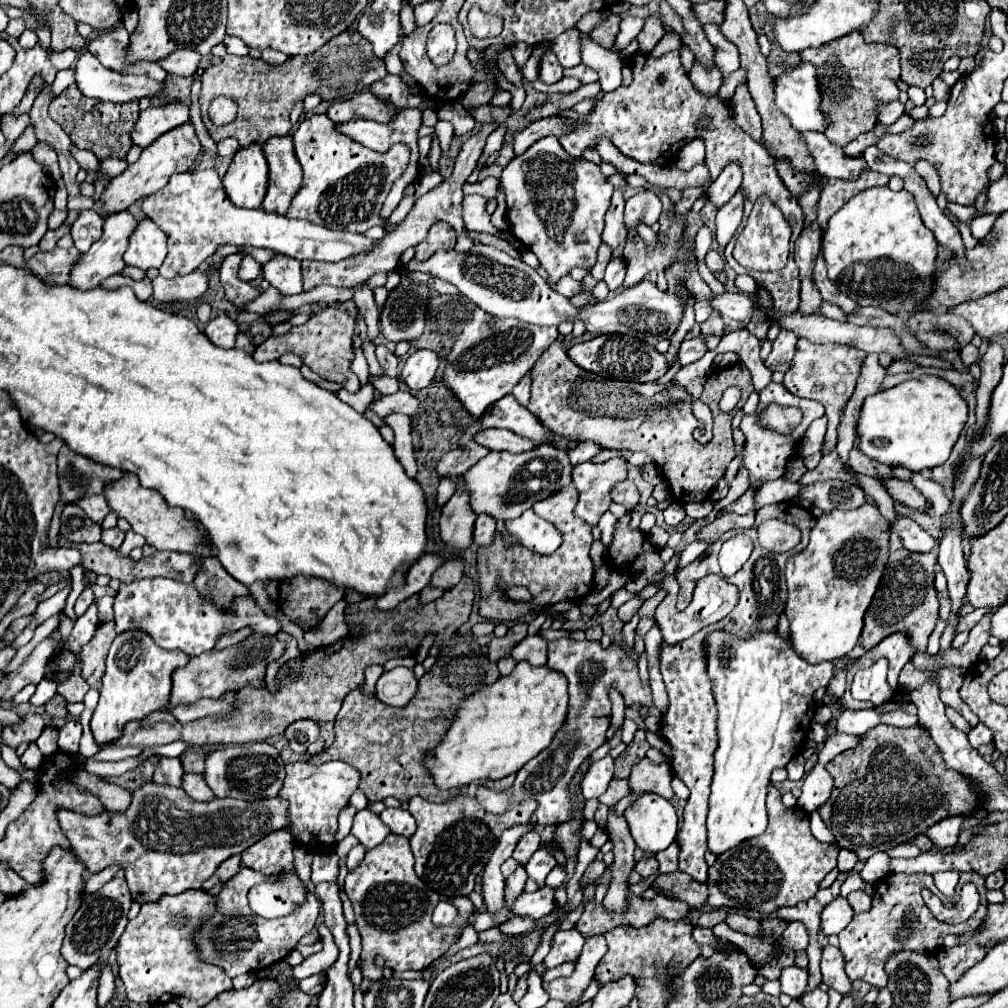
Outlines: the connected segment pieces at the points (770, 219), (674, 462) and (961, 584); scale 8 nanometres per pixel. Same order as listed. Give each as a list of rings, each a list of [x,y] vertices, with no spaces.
[[[761,195],[755,201],[755,205],[753,205],[753,211],[751,211],[751,215],[747,219],[745,229],[737,237],[733,257],[737,259],[739,265],[743,265],[747,269],[779,271],[779,269],[783,269],[787,265],[789,237],[791,237],[791,225],[789,225],[789,221],[783,217],[783,213],[777,209],[777,205],[769,197]]]
[[[561,341],[551,343],[547,351],[537,359],[533,367],[533,385],[531,399],[527,409],[551,431],[557,435],[579,435],[581,441],[591,439],[605,447],[605,441],[615,441],[617,449],[627,451],[643,451],[649,453],[663,477],[669,483],[671,495],[677,503],[693,503],[709,499],[711,489],[723,477],[727,465],[735,457],[733,437],[731,437],[731,419],[733,415],[723,413],[719,409],[719,399],[727,387],[741,389],[741,401],[733,409],[741,409],[747,397],[753,391],[751,373],[745,365],[737,363],[735,367],[717,369],[705,383],[703,403],[707,403],[713,411],[715,427],[713,439],[707,445],[701,445],[693,439],[693,413],[689,407],[689,395],[673,385],[659,383],[627,383],[627,381],[611,381],[607,385],[601,375],[589,373],[575,365],[563,347]]]
[[[943,527],[943,539],[939,541],[939,565],[947,577],[949,585],[949,599],[951,599],[951,613],[947,619],[947,627],[941,635],[941,649],[939,655],[951,649],[951,641],[957,635],[957,619],[959,611],[963,607],[963,597],[967,593],[967,583],[969,583],[969,571],[965,567],[963,559],[963,547],[961,547],[961,537],[959,529],[947,529]]]

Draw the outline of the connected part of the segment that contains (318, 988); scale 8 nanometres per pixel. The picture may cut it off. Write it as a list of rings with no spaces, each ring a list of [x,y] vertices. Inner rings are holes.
[[[311,975],[301,981],[301,991],[309,995],[319,995],[323,991],[323,983],[325,983],[323,975]]]

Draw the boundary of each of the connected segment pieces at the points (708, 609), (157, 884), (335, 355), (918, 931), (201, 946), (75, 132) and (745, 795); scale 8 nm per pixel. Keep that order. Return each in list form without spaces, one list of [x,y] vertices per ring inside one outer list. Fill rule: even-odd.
[[[707,575],[697,583],[695,593],[693,593],[693,601],[689,603],[689,607],[685,611],[675,609],[677,593],[679,593],[679,585],[677,585],[675,577],[665,576],[662,581],[655,583],[655,586],[659,587],[659,590],[667,591],[666,597],[659,603],[657,611],[655,611],[655,623],[661,629],[663,641],[667,645],[677,645],[677,643],[691,637],[703,627],[722,620],[725,615],[729,615],[729,611],[737,603],[735,587],[731,583],[727,583],[723,577],[719,577],[719,575]],[[671,597],[675,597],[675,603],[671,603]]]
[[[145,783],[131,793],[131,805],[127,807],[125,813],[105,811],[95,817],[83,817],[79,813],[59,811],[59,825],[67,835],[67,839],[71,841],[75,855],[85,863],[85,867],[89,867],[91,873],[99,873],[109,865],[121,865],[133,901],[143,905],[155,903],[163,895],[177,895],[187,889],[201,889],[203,881],[207,881],[225,859],[243,853],[247,847],[251,847],[253,843],[257,843],[259,839],[263,839],[273,831],[287,829],[289,827],[287,805],[289,805],[287,799],[281,799],[279,795],[259,801],[215,797],[207,803],[199,803],[193,801],[181,787]]]
[[[329,305],[329,307],[313,313],[305,325],[293,327],[287,335],[279,335],[279,337],[271,335],[265,343],[261,343],[257,347],[257,351],[253,353],[253,359],[255,361],[275,361],[285,353],[295,353],[319,377],[323,377],[327,381],[337,381],[349,393],[357,393],[361,383],[359,383],[357,375],[349,371],[349,365],[355,357],[353,345],[351,345],[353,329],[355,329],[355,319],[347,311],[339,311],[337,305]]]
[[[891,873],[885,879],[881,879],[875,885],[875,895],[873,895],[873,907],[867,913],[859,913],[853,917],[853,921],[839,933],[839,949],[845,955],[845,973],[851,981],[865,981],[873,987],[887,987],[887,973],[883,971],[883,963],[887,961],[887,955],[891,951],[901,951],[901,949],[911,949],[919,951],[925,955],[935,955],[939,949],[943,949],[943,939],[945,935],[963,935],[963,931],[971,931],[979,927],[983,921],[983,915],[987,915],[987,899],[985,899],[985,879],[981,875],[971,875],[971,873],[961,873],[959,885],[965,883],[975,883],[981,895],[979,909],[963,923],[959,925],[945,925],[933,917],[933,913],[927,909],[921,889],[927,887],[933,891],[933,877],[909,877],[901,873]]]
[[[241,867],[239,875],[235,875],[235,879],[227,881],[223,885],[223,889],[215,895],[215,913],[203,921],[203,927],[199,933],[195,933],[195,947],[199,951],[199,959],[203,963],[209,965],[217,965],[221,967],[231,979],[241,975],[241,973],[253,973],[253,971],[261,971],[265,967],[269,967],[271,963],[281,961],[289,951],[293,951],[293,947],[299,943],[299,939],[309,933],[315,923],[317,923],[317,915],[319,915],[319,901],[315,897],[315,893],[307,891],[305,895],[305,903],[297,905],[295,911],[289,917],[279,917],[279,919],[263,919],[259,915],[255,915],[249,909],[247,903],[247,893],[257,883],[267,881],[267,877],[263,873],[255,873],[247,867]]]
[[[69,85],[59,97],[51,101],[51,107],[49,107],[51,119],[61,125],[61,129],[71,137],[71,141],[79,149],[87,149],[95,153],[97,159],[107,159],[107,157],[125,159],[127,151],[133,145],[129,133],[131,133],[131,127],[135,125],[135,119],[139,117],[139,103],[123,103],[123,105],[99,103],[95,111],[91,111],[91,115],[79,115],[79,111],[75,111],[75,103],[79,103],[79,99],[81,99],[79,89],[75,85]]]
[[[713,631],[707,637],[707,671],[711,675],[713,681],[713,693],[715,693],[715,701],[717,701],[717,709],[719,709],[719,719],[717,719],[717,733],[719,733],[719,747],[715,751],[715,777],[711,783],[711,799],[709,799],[709,815],[707,815],[707,851],[721,855],[725,851],[729,851],[731,847],[739,845],[741,841],[753,839],[757,835],[761,835],[767,827],[767,809],[765,809],[765,797],[767,797],[767,785],[771,779],[771,773],[775,767],[785,767],[803,747],[809,725],[813,721],[815,715],[815,703],[813,703],[813,693],[819,687],[827,687],[827,683],[833,677],[833,663],[821,663],[817,667],[811,667],[807,661],[799,659],[799,655],[795,653],[795,649],[791,647],[791,639],[783,639],[777,631],[771,633],[761,633],[759,635],[751,635],[751,639],[735,639],[735,635],[727,635],[725,631]]]

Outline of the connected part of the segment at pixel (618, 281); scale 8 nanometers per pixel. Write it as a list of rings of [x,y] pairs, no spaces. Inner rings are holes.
[[[611,259],[605,271],[605,279],[603,279],[609,291],[617,291],[623,285],[623,279],[625,279],[625,263],[621,263],[619,259]]]

